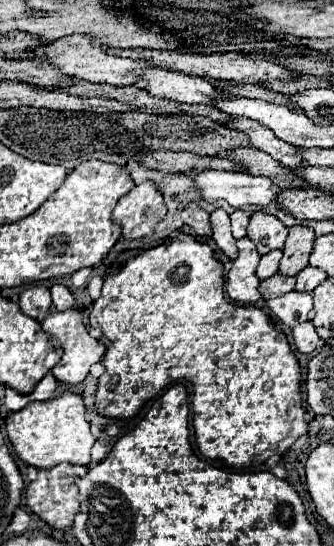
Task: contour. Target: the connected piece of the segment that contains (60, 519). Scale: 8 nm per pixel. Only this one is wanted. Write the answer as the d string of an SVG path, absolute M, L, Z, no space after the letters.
M59 463L49 469L39 469L37 479L29 483L27 487L27 505L33 513L37 513L43 521L47 521L55 529L65 529L73 523L73 515L79 511L79 491L75 487L75 473L69 463Z

